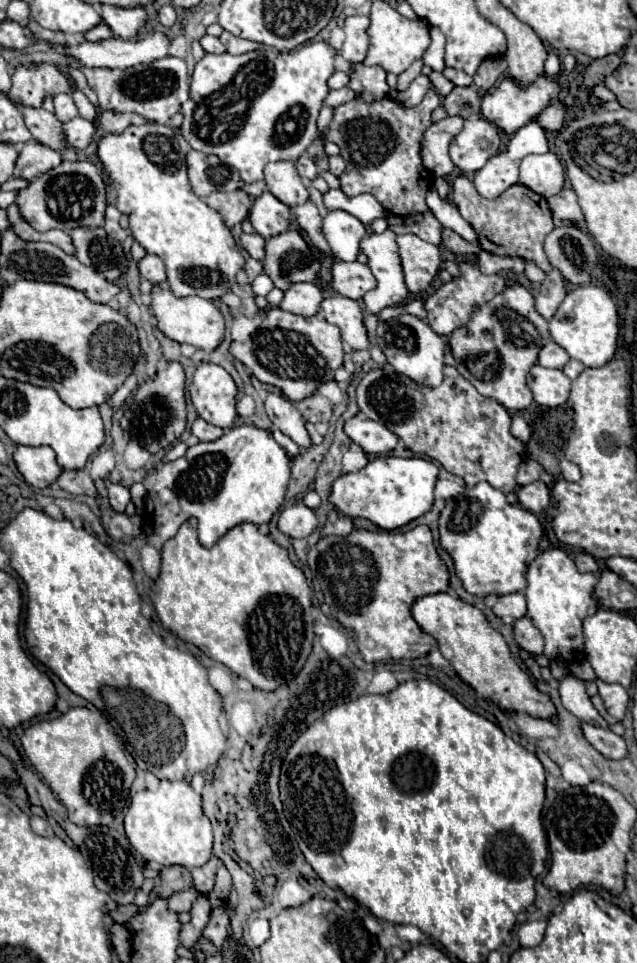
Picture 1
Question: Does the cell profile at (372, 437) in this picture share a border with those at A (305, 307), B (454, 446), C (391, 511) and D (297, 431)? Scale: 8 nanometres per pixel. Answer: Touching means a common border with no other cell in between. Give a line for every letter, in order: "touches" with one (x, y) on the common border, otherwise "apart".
A: apart
B: touches (381, 423)
C: touches (381, 454)
D: apart

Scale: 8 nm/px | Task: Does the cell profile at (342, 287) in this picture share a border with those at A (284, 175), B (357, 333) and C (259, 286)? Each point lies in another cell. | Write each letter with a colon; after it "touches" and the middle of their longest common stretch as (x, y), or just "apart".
A: apart
B: touches (349, 297)
C: apart

